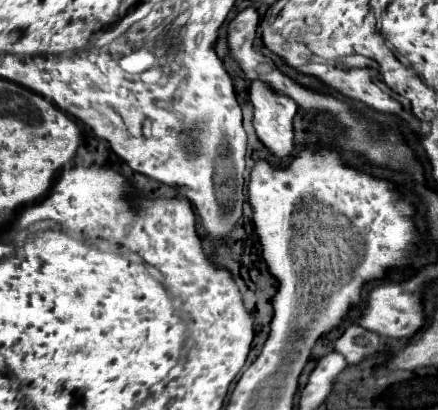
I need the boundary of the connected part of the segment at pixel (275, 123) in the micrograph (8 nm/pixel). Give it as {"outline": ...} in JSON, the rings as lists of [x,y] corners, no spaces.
{"outline":[[[252,83],[250,85],[250,101],[254,105],[254,129],[260,139],[260,143],[280,161],[290,159],[294,151],[294,125],[292,119],[296,115],[296,103],[284,95],[276,95],[274,91],[268,91],[264,83]]]}

